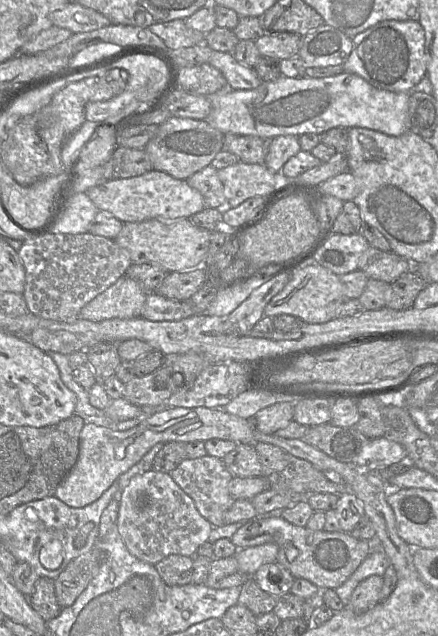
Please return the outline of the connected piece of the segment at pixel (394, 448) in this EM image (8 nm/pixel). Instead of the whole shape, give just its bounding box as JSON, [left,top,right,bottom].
[352,436,406,472]

